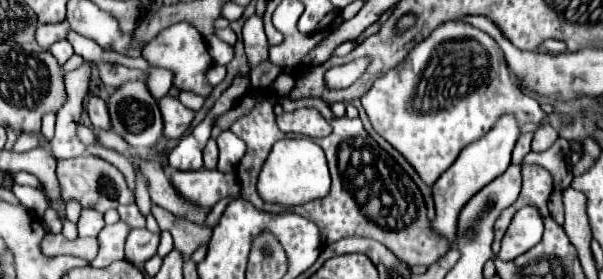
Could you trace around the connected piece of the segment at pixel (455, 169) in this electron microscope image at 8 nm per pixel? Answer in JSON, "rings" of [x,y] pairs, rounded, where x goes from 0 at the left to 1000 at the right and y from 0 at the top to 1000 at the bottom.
{"rings":[[[836,409],[826,423],[826,437],[816,452],[813,473],[806,473],[796,502],[776,516],[756,581],[723,645],[716,667],[720,688],[720,724],[723,724],[723,781],[716,789],[716,817],[740,846],[746,867],[753,867],[753,803],[760,789],[760,760],[766,753],[766,731],[779,717],[793,681],[799,681],[806,659],[813,659],[819,638],[836,624],[836,609],[846,588],[846,552],[862,487],[862,444],[852,409]]]}

